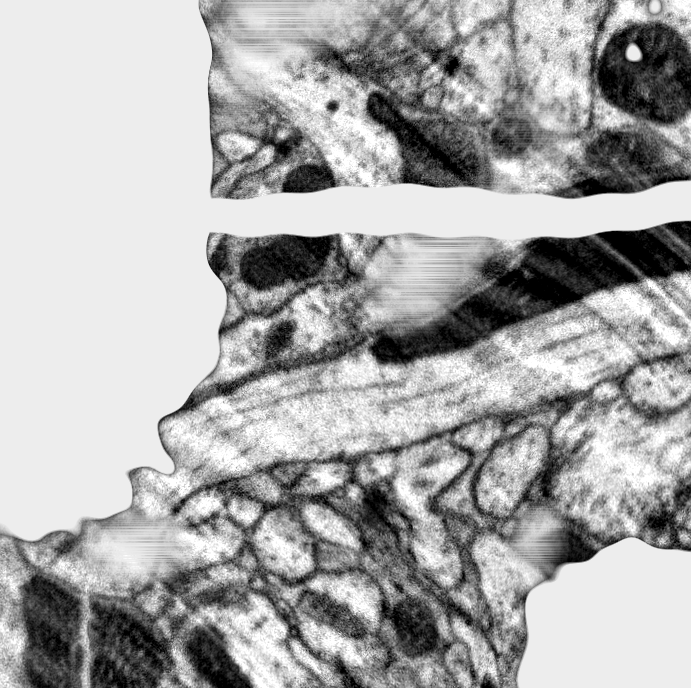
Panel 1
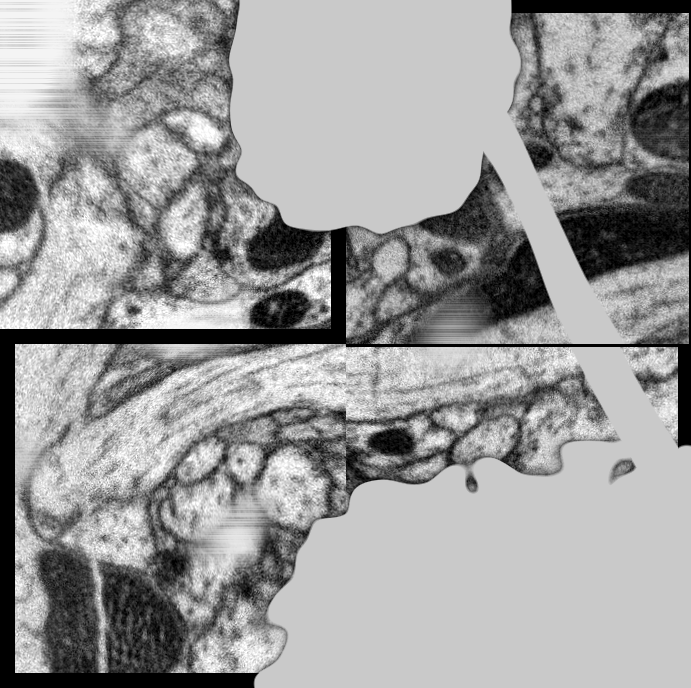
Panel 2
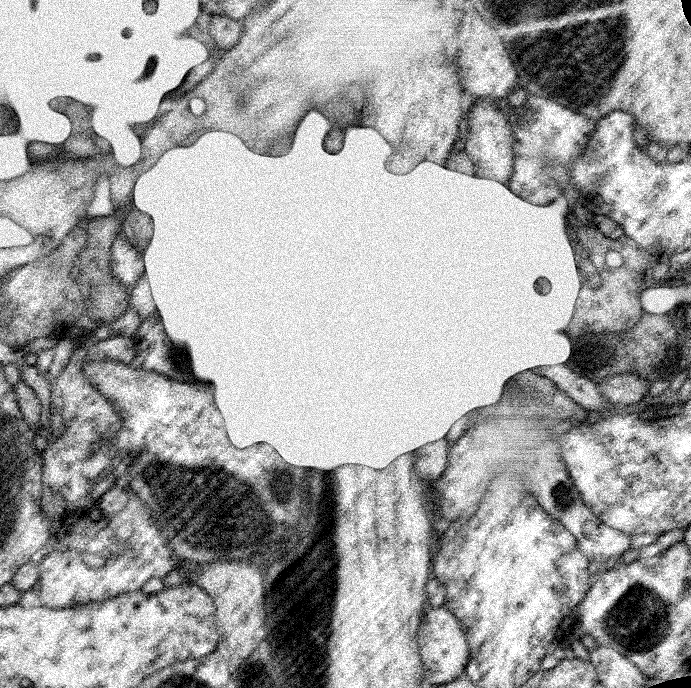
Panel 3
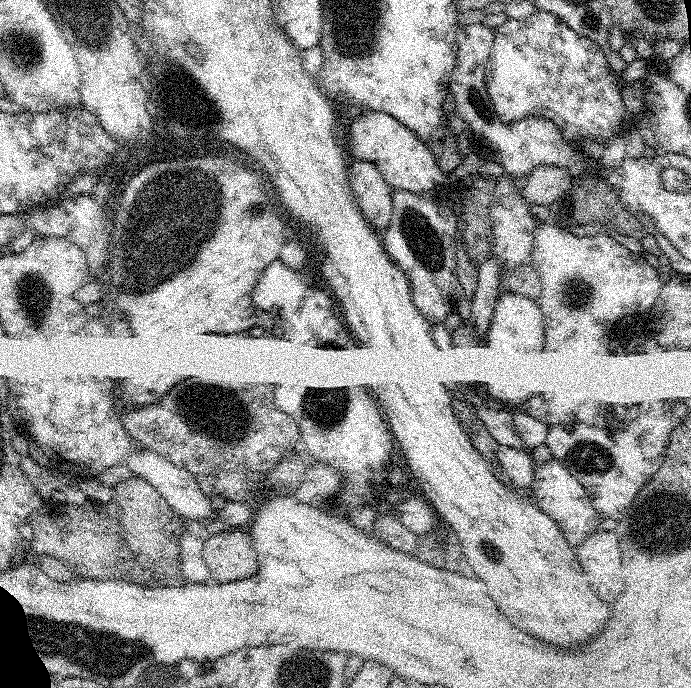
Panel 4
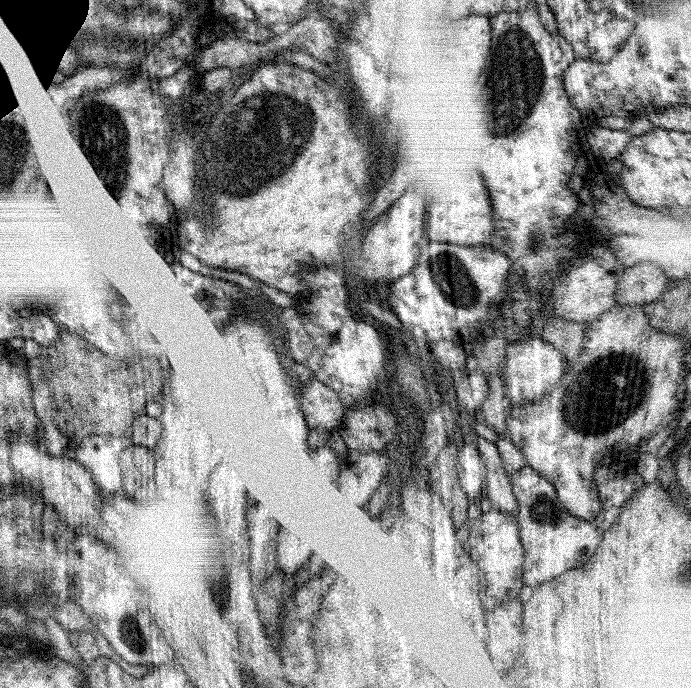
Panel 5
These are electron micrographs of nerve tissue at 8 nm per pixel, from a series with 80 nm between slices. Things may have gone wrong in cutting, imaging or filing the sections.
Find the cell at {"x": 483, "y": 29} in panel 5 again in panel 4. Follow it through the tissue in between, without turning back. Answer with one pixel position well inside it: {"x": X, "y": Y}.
{"x": 298, "y": 7}

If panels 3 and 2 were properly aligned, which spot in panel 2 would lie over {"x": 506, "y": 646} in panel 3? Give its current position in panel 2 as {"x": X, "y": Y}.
{"x": 665, "y": 412}

